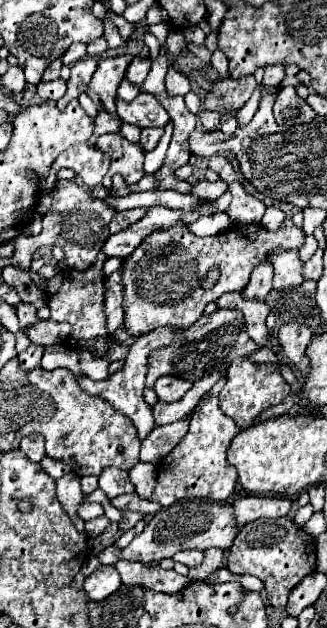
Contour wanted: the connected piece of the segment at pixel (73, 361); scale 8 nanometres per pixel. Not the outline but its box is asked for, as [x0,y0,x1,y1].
[42,345,84,377]

